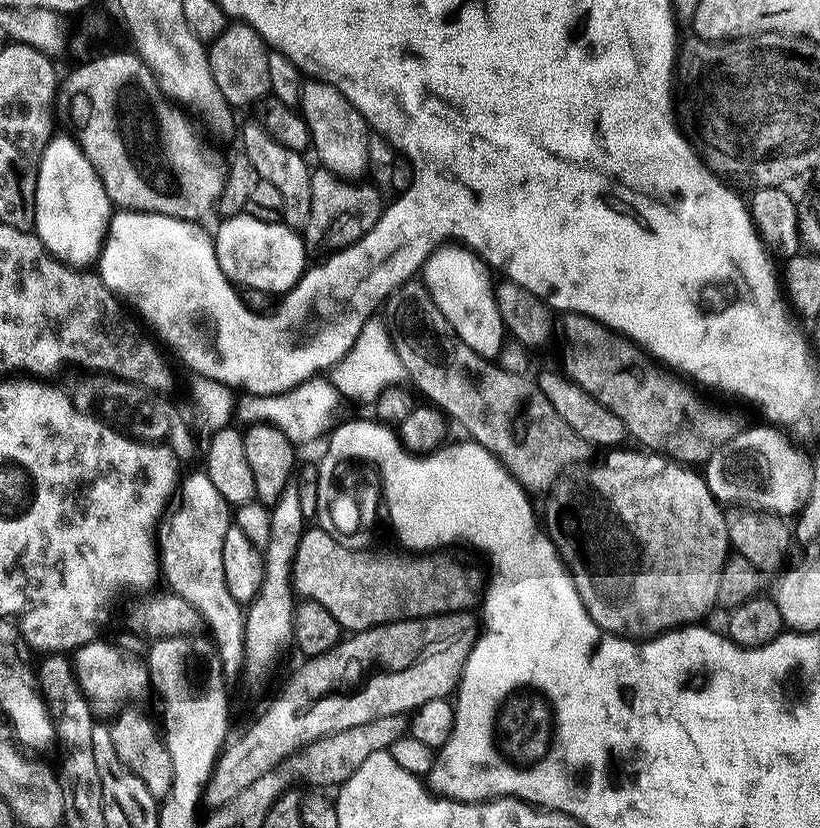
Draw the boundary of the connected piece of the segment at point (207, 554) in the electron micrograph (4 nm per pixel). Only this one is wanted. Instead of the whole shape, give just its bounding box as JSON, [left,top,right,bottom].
[162,470,245,677]

